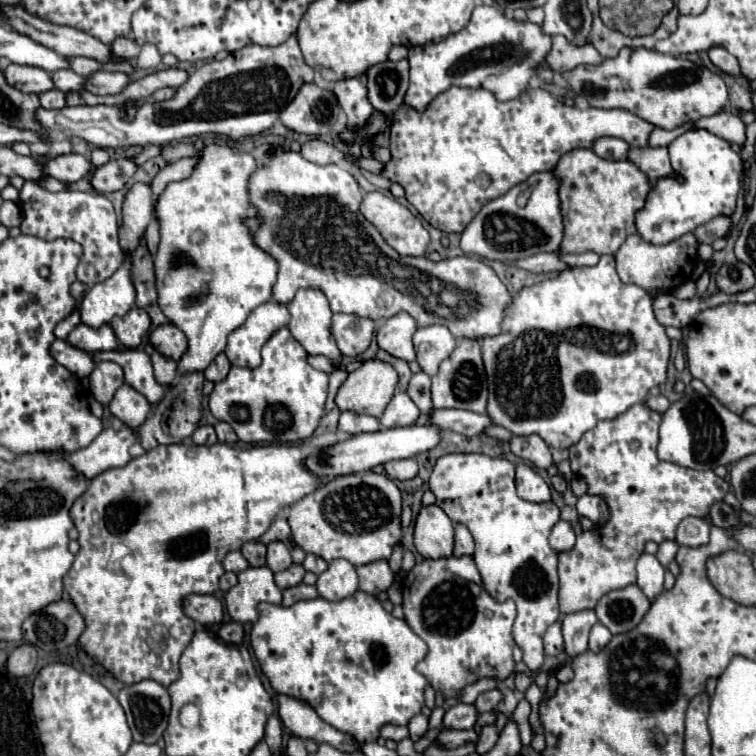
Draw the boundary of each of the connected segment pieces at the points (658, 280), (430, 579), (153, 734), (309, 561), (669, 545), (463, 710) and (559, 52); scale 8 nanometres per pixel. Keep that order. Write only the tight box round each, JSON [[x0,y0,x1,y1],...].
[[614,233,698,297],[402,525,516,697],[118,681,170,743],[302,555,328,575],[658,541,678,565],[442,703,478,729],[546,37,604,73]]

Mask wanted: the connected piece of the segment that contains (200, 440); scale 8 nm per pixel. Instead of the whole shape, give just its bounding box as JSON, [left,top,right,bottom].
[190,425,218,445]

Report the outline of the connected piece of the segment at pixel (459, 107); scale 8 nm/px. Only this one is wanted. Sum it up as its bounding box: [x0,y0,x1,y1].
[382,85,654,235]

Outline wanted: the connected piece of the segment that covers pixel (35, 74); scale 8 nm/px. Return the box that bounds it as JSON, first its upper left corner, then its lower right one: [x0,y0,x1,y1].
[4,63,54,93]

